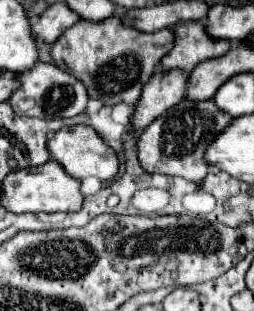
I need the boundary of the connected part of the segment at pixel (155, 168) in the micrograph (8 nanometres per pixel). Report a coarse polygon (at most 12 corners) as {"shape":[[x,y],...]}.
{"shape":[[181,101],[139,137],[147,173],[203,181],[233,117]]}

